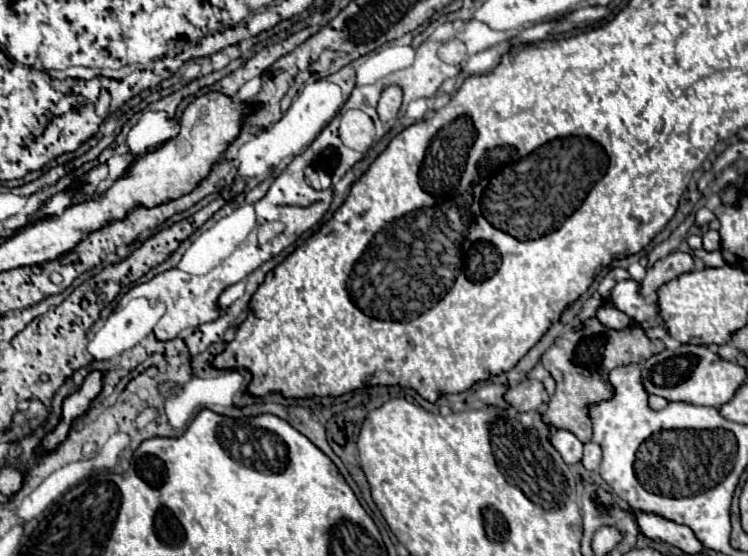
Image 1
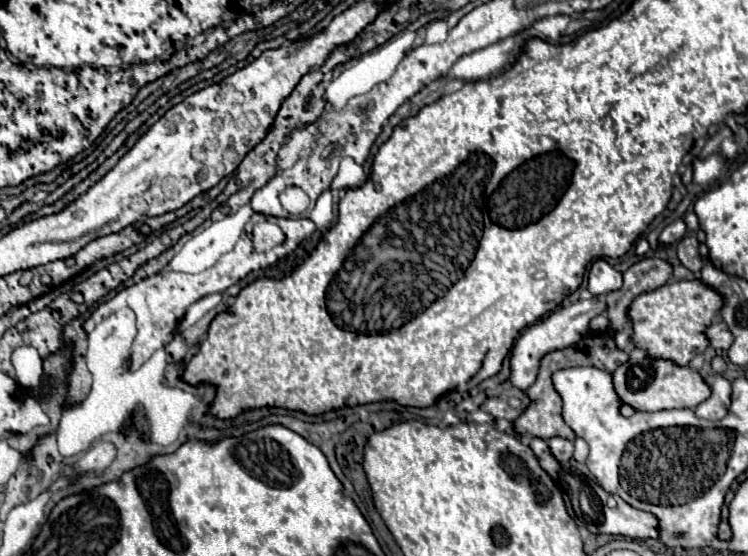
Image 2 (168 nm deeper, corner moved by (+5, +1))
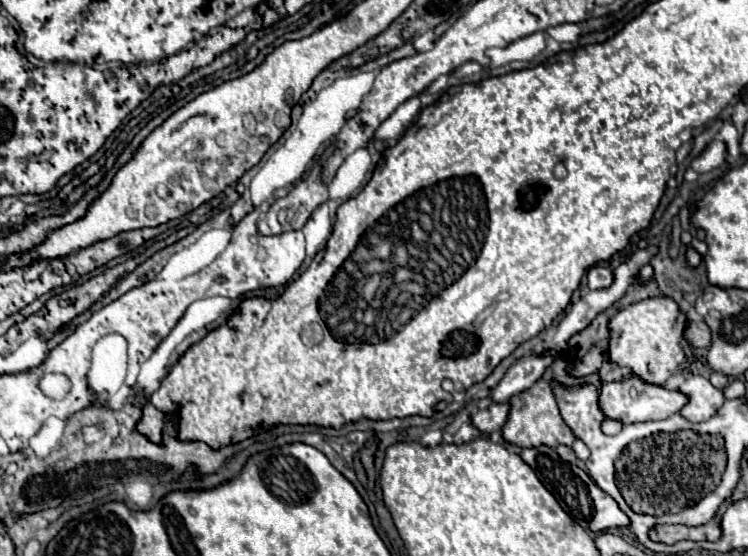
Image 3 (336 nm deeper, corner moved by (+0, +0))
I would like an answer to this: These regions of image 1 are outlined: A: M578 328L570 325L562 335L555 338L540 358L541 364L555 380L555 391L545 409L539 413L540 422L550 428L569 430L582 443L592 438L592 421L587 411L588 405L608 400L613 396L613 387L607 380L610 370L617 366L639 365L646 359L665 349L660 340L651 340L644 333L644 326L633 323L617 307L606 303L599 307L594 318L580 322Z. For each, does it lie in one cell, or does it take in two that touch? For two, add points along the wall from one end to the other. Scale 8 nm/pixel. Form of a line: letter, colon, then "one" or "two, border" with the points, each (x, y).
A: two, border (594, 317), (607, 328), (622, 329), (632, 322)

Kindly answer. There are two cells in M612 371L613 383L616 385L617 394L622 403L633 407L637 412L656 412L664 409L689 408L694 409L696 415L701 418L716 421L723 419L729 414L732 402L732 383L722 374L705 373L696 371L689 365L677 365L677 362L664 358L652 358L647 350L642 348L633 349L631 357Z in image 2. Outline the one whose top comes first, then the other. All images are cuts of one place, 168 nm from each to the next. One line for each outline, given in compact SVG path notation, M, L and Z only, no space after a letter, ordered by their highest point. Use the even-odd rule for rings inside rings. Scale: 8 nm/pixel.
M633 349L631 357L612 371L613 383L622 403L633 407L637 412L656 412L664 409L689 408L711 397L711 387L705 377L705 371L696 371L689 365L677 365L677 362L664 358L652 358L647 350Z
M707 373L705 377L711 387L711 397L695 407L698 417L716 421L729 414L732 402L732 383L722 374Z

